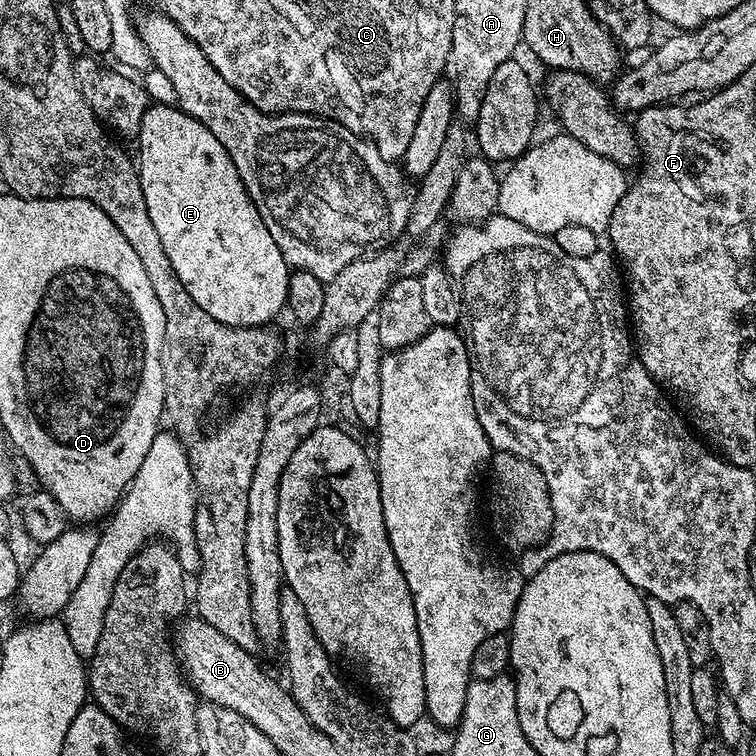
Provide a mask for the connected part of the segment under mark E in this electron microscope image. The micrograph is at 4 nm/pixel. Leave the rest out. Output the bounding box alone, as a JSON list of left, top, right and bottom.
[138,104,290,328]

